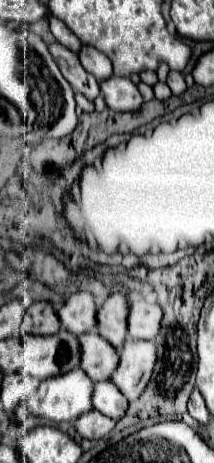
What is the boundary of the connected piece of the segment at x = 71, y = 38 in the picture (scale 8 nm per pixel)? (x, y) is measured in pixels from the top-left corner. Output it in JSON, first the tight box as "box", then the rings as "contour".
{"box":[50,17,82,53],"contour":[[[50,17],[50,31],[52,31],[52,35],[56,37],[56,41],[58,41],[60,45],[68,47],[68,49],[74,51],[74,53],[80,51],[80,47],[82,47],[80,39],[78,39],[64,23],[60,23],[56,17]]]}

